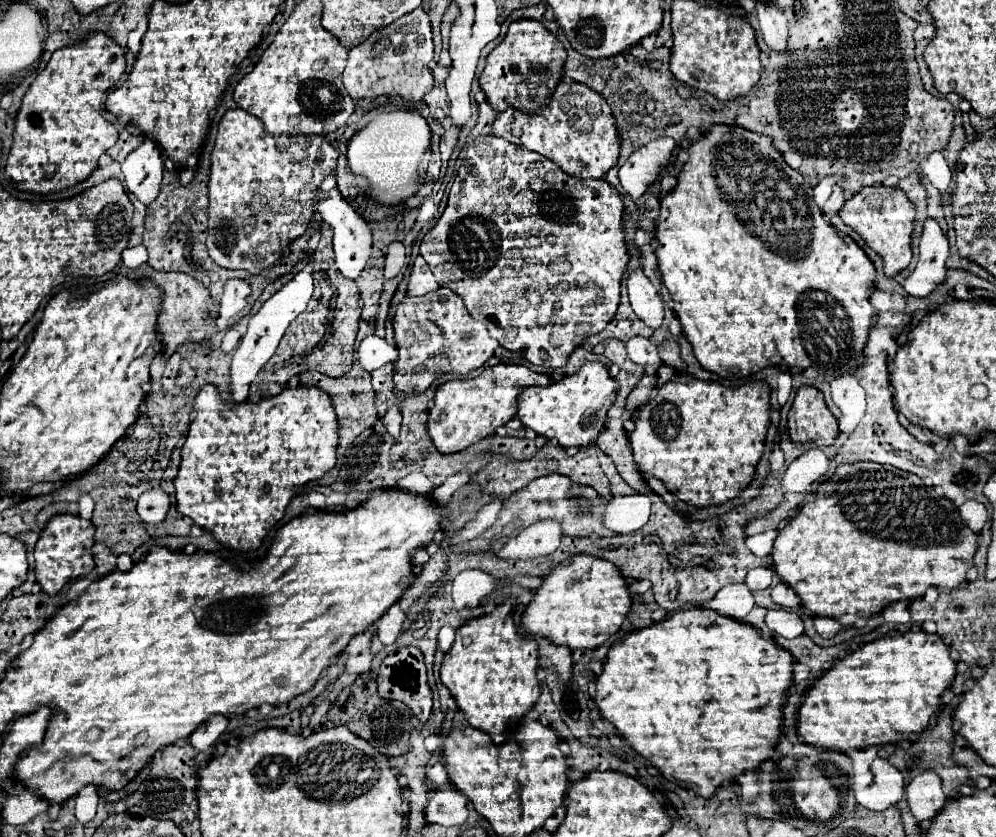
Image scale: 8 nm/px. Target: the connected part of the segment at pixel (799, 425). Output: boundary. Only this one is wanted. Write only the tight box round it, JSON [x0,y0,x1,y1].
[788,386,838,446]

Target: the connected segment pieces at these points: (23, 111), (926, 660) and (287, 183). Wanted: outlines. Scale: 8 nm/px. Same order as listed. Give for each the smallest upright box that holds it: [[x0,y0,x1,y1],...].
[[6,32,126,194],[798,632,956,750],[206,108,340,274]]

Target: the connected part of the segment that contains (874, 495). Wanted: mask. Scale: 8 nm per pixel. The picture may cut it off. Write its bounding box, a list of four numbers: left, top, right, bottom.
[772,462,978,626]

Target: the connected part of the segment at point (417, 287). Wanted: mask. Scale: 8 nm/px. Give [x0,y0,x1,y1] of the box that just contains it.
[408,256,440,296]

